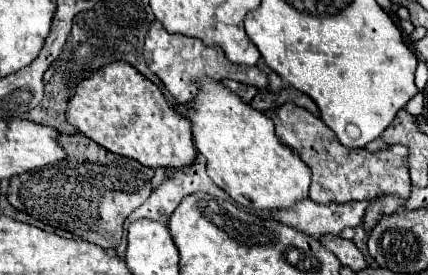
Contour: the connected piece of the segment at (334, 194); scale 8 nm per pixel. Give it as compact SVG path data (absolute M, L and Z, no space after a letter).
M286 103L276 111L268 111L268 117L276 125L276 135L310 165L312 201L328 205L350 201L374 201L382 195L396 195L400 199L410 197L412 181L406 147L390 145L378 153L370 153L366 149L346 149L336 141L336 135L320 121L320 117L294 103Z

